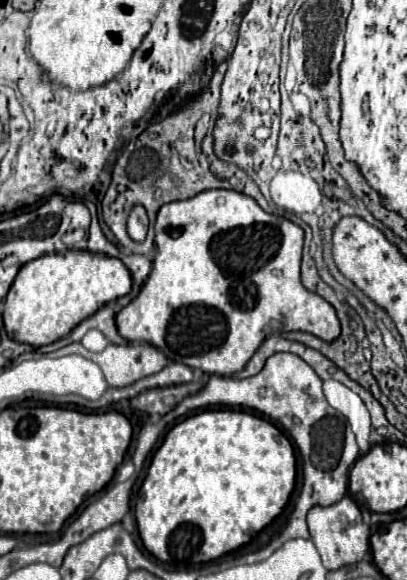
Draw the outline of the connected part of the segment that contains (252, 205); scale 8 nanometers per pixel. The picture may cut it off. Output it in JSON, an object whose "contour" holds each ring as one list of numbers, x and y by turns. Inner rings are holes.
{"contour":[[207,190,201,192,189,200,177,200,177,202,169,202,163,204,159,214,157,214,157,222,155,222,155,260,153,260,153,270,149,274,149,278,145,280,139,296,129,302,119,314,117,314,117,330,119,334,127,340,127,342,147,342,153,344,155,348,163,350,163,354,179,364,185,364,189,368,199,368,207,374,217,374,217,376,235,376,239,374,239,370,243,370,247,366,247,362,251,360,251,354,255,354,255,350,263,344,263,340,275,332,293,332,293,330,301,330,301,332,309,332,317,338,323,338,325,342,333,342,335,338,339,338,339,330,341,324,337,320,335,308,323,300,319,294,309,292,303,284,301,284,301,274,299,274,299,266,301,266,301,250,303,250,303,230,293,224,287,218,279,218,275,214,267,214,253,198,239,194,235,190]]}

